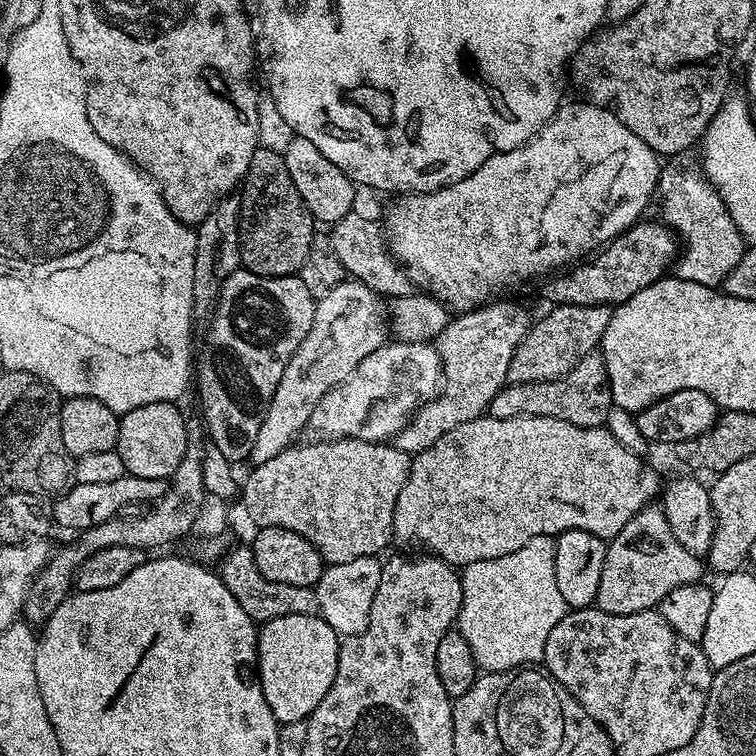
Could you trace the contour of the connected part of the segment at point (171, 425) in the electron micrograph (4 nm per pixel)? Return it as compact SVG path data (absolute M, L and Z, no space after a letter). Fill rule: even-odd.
M154 402L150 406L138 406L138 410L130 410L120 416L118 442L114 451L122 458L127 475L167 481L174 474L174 470L178 470L178 462L182 462L182 458L186 454L188 426L186 416L183 416L176 407L175 403Z

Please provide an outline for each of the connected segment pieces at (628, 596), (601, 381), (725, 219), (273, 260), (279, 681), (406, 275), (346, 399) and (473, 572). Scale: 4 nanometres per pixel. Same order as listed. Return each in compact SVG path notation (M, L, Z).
M649 506L644 508L622 530L617 536L607 541L606 562L602 562L602 578L598 582L598 594L596 595L595 607L600 608L606 614L625 616L626 614L638 614L639 612L651 612L670 594L670 590L678 590L678 586L687 584L699 584L703 572L706 572L701 557L696 556L678 538L674 538L670 522L666 518L663 507Z
M599 351L586 354L562 378L533 384L505 384L490 402L487 415L494 418L518 418L519 416L545 416L558 418L583 428L598 428L607 421L608 412L614 407L604 357Z
M691 151L671 157L662 167L657 184L662 200L663 223L667 224L682 243L676 260L675 275L711 288L723 285L730 270L741 261L746 241L734 225L721 196L704 176L698 158Z
M257 147L246 170L240 198L240 263L259 276L295 276L312 245L314 221L290 179L283 155Z
M286 614L286 618L263 621L256 633L256 670L266 706L280 725L307 720L326 698L326 690L338 674L341 637L319 614Z
M354 210L346 214L346 218L331 225L330 239L334 246L334 254L338 254L338 262L342 262L345 273L351 279L370 286L370 290L385 298L413 295L413 277L393 256L385 229L379 219L371 220L370 217L363 216L360 210Z
M386 342L374 354L366 354L362 362L338 386L331 388L314 406L314 414L310 414L303 435L312 442L329 440L375 440L391 441L408 425L412 415L420 409L425 400L431 400L442 384L444 365L440 362L440 352L435 343L429 342Z
M553 537L530 538L522 550L463 565L462 606L458 630L470 644L477 669L508 672L511 668L536 666L543 661L546 638L566 614L566 605L554 579Z

